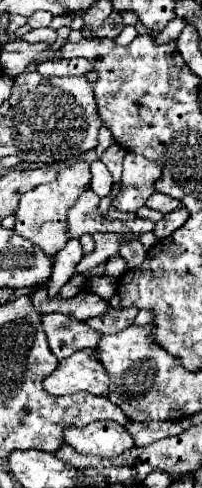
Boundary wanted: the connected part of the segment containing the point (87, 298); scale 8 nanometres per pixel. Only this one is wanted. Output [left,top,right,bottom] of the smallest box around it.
[31,284,107,320]

